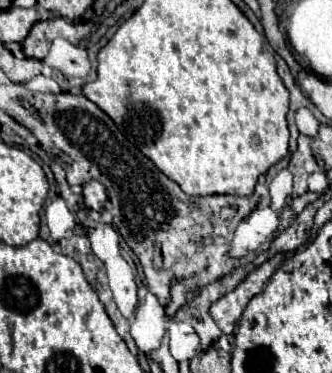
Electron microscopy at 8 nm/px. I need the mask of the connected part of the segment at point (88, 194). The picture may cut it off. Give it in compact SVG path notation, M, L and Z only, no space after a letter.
M89 180L83 186L83 198L85 198L85 204L91 210L101 210L105 200L107 200L107 188L101 182L97 182L97 180Z

